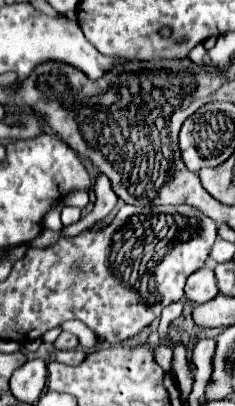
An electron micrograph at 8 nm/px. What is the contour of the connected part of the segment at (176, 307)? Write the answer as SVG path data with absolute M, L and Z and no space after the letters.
M179 300L179 302L175 302L175 304L169 304L169 306L163 310L163 314L161 314L161 324L159 324L159 334L161 334L161 336L167 334L167 328L169 328L171 320L175 320L175 318L181 314L181 310L183 310L183 300Z

